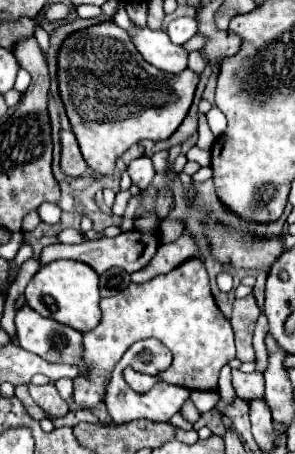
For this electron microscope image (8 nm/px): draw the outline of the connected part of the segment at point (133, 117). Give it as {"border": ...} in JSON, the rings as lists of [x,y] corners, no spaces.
{"border":[[[104,21],[86,27],[84,31],[70,33],[58,51],[56,75],[58,75],[58,93],[66,107],[66,115],[78,139],[84,161],[98,175],[112,175],[116,169],[116,159],[132,145],[148,139],[150,141],[168,139],[184,121],[198,85],[198,75],[190,69],[178,75],[170,75],[146,63],[140,51],[136,49],[132,37],[124,29],[120,29],[114,21]]]}

